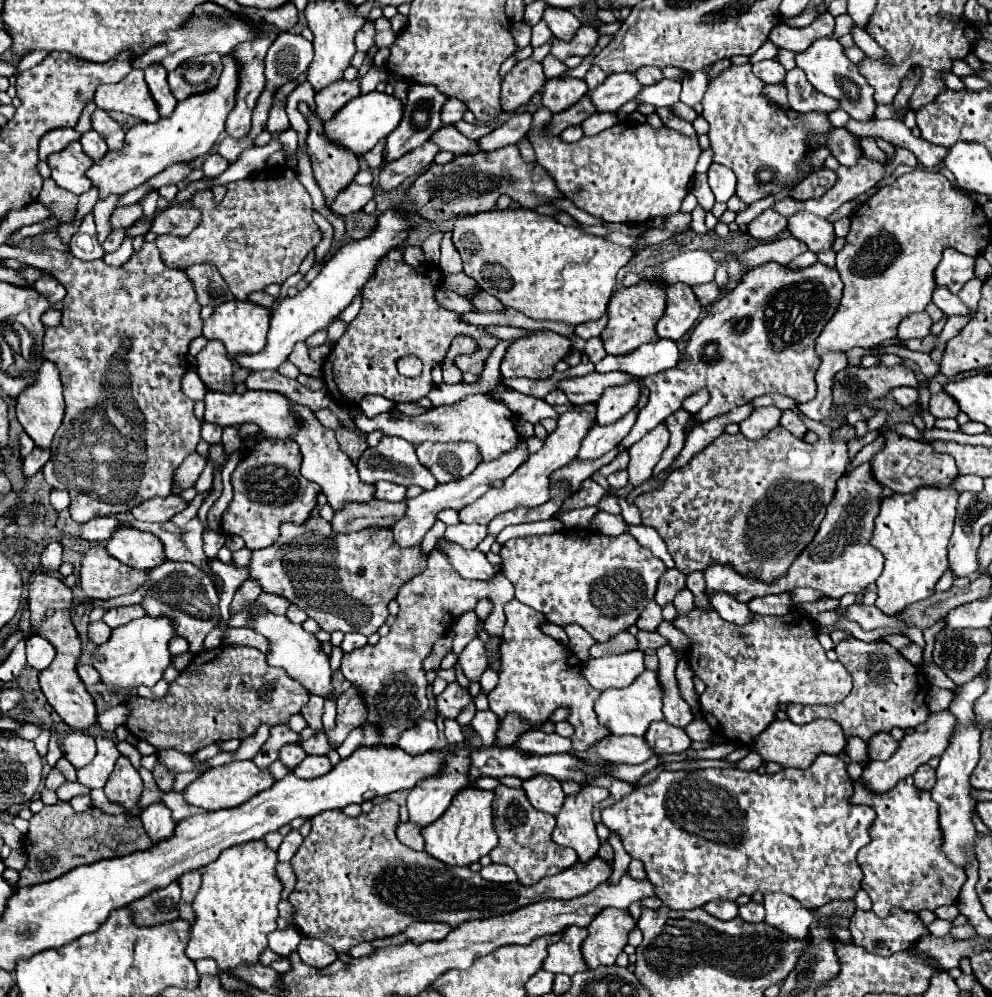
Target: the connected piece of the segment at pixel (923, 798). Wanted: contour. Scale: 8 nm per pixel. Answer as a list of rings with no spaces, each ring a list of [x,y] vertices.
[[[907,777],[903,783],[897,783],[891,791],[883,795],[869,791],[861,779],[853,783],[853,805],[869,805],[875,811],[875,823],[871,825],[871,843],[863,847],[857,855],[857,863],[863,871],[861,887],[869,893],[873,901],[873,911],[879,917],[885,917],[893,907],[901,907],[903,911],[919,913],[923,909],[935,911],[941,905],[953,905],[959,897],[959,891],[965,883],[965,873],[959,871],[941,851],[939,851],[939,807],[931,799],[929,791],[919,791],[913,785],[913,779]]]

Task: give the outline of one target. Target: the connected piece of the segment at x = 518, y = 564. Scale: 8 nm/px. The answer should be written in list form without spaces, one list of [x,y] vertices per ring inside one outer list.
[[[563,529],[551,535],[533,535],[509,539],[501,549],[501,573],[513,583],[515,597],[545,615],[549,623],[565,627],[575,623],[591,633],[597,641],[609,641],[613,635],[633,625],[655,595],[657,581],[665,573],[665,565],[649,549],[641,547],[633,535],[605,537],[591,529]]]

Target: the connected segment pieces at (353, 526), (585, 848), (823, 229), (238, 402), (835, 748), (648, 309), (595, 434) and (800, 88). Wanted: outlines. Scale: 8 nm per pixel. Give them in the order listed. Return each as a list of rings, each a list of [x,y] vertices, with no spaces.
[[[371,499],[371,503],[347,503],[343,511],[337,511],[331,519],[335,533],[351,533],[363,531],[369,525],[391,527],[399,517],[403,517],[405,503],[389,503],[379,499]]]
[[[585,785],[577,795],[567,795],[561,811],[555,815],[557,825],[551,839],[561,847],[575,849],[581,863],[587,863],[587,859],[595,857],[599,851],[591,809],[605,797],[609,797],[607,789]]]
[[[797,211],[791,215],[787,229],[791,231],[793,237],[801,239],[803,243],[807,243],[807,247],[813,253],[819,251],[831,251],[833,245],[833,225],[821,217],[817,217],[815,213],[809,211]]]
[[[207,391],[207,395],[205,395],[205,421],[221,425],[221,427],[257,423],[263,429],[259,433],[257,441],[263,437],[287,439],[291,435],[291,431],[295,431],[295,415],[291,415],[289,399],[281,393],[275,393],[275,391],[245,391],[243,395]]]
[[[775,719],[775,723],[771,723],[771,727],[767,731],[763,731],[763,735],[759,735],[759,739],[755,739],[753,749],[765,761],[775,761],[775,763],[781,763],[783,767],[807,769],[815,761],[815,757],[821,753],[839,755],[841,737],[843,737],[843,729],[835,721],[813,721],[807,725],[795,725],[789,719],[787,721]]]
[[[639,283],[629,289],[619,289],[607,307],[609,323],[601,333],[601,341],[609,355],[627,355],[641,347],[643,343],[655,343],[659,337],[655,335],[655,323],[663,315],[665,307],[665,289],[655,287],[655,283]]]
[[[631,409],[625,417],[617,419],[615,423],[609,425],[593,425],[587,435],[581,441],[581,449],[579,449],[579,459],[599,459],[603,457],[607,451],[615,449],[617,443],[631,431],[631,427],[635,425],[637,419],[637,411]]]
[[[797,67],[787,71],[785,75],[785,87],[789,93],[789,107],[797,113],[829,113],[833,109],[837,109],[839,103],[835,103],[835,99],[817,93],[811,83],[807,83],[803,71],[799,71]]]

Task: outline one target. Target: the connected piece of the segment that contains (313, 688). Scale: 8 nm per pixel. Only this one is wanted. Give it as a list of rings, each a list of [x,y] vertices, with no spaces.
[[[253,603],[247,605],[241,613],[233,615],[229,619],[229,627],[251,627],[251,629],[263,633],[271,643],[271,651],[267,655],[267,663],[271,663],[271,667],[283,667],[291,677],[295,677],[295,681],[303,683],[309,689],[309,693],[321,695],[325,699],[331,697],[333,685],[331,685],[329,659],[327,659],[327,655],[323,655],[319,641],[315,639],[313,633],[307,633],[301,625],[291,623],[285,615],[273,615],[273,613],[255,615]]]

